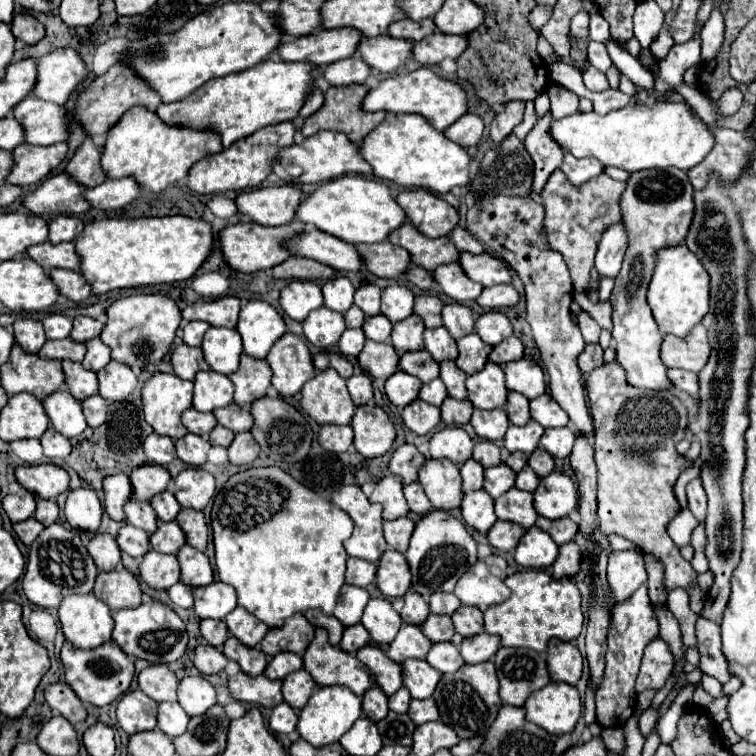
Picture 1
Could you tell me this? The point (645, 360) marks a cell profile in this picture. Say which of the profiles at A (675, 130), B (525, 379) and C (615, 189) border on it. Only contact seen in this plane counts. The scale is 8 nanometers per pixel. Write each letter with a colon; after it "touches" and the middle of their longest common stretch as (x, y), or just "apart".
A: touches (661, 168)
B: apart
C: touches (619, 201)

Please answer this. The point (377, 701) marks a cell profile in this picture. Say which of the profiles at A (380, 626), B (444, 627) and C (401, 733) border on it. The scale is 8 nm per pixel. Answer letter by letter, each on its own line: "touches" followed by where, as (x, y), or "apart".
A: apart
B: apart
C: touches (384, 718)

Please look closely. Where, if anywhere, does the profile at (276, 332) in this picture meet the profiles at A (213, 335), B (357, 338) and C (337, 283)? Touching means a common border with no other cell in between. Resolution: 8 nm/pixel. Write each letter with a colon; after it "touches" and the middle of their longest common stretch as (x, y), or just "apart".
A: touches (241, 339)
B: apart
C: apart

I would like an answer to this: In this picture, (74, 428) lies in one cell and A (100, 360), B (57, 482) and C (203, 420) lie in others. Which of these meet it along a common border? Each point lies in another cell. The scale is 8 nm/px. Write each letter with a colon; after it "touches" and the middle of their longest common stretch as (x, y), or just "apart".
A: apart
B: apart
C: apart

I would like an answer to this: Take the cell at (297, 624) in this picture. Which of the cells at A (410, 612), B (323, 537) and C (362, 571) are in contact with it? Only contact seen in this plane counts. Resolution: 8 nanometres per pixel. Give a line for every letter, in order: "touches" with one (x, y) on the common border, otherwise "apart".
A: apart
B: touches (285, 619)
C: apart

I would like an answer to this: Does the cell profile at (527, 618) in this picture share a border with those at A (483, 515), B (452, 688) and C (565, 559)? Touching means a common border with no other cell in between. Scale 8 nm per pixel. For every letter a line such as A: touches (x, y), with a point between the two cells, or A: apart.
A: apart
B: apart
C: touches (559, 578)

